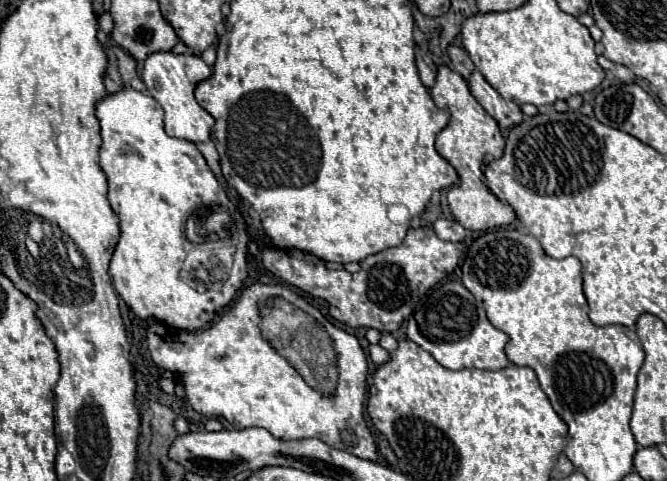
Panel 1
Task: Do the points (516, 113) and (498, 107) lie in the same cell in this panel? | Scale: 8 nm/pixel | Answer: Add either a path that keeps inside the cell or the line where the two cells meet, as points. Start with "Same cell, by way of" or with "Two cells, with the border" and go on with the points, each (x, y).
Same cell, by way of (507, 109)

